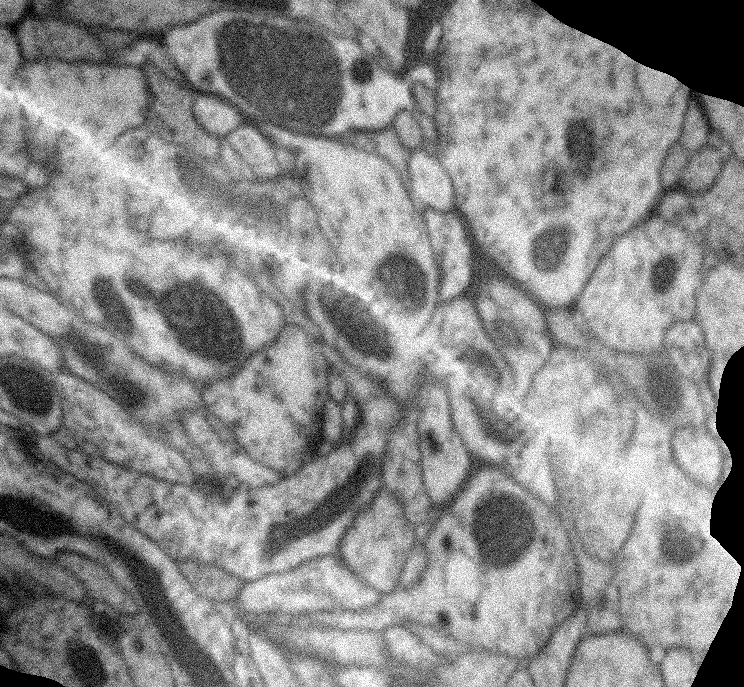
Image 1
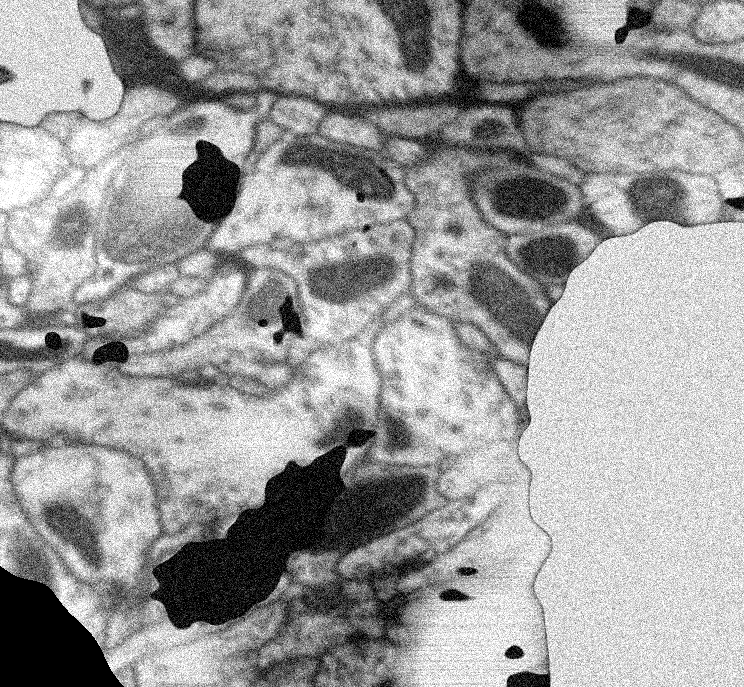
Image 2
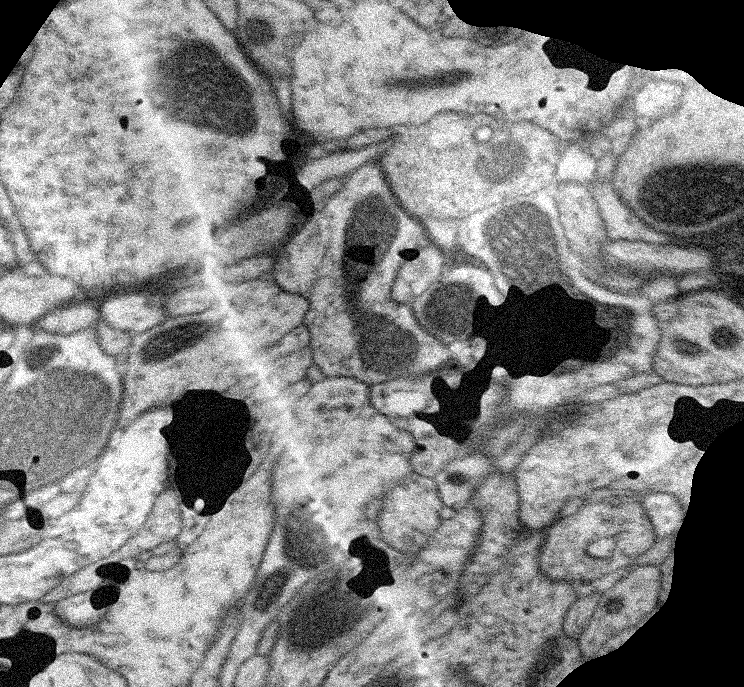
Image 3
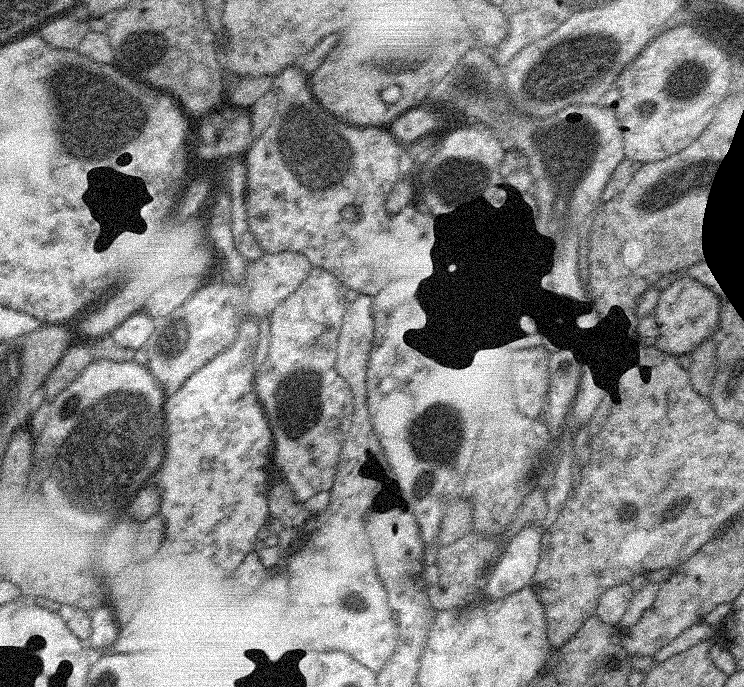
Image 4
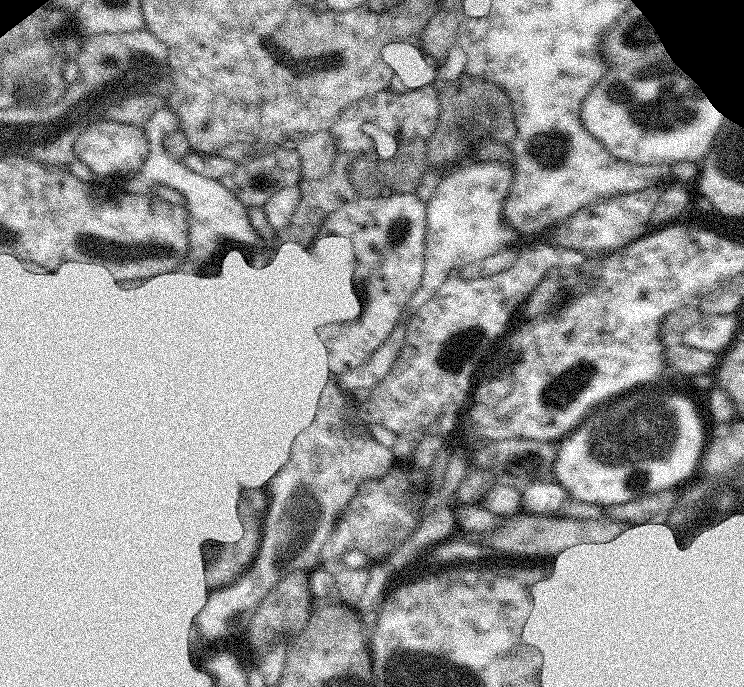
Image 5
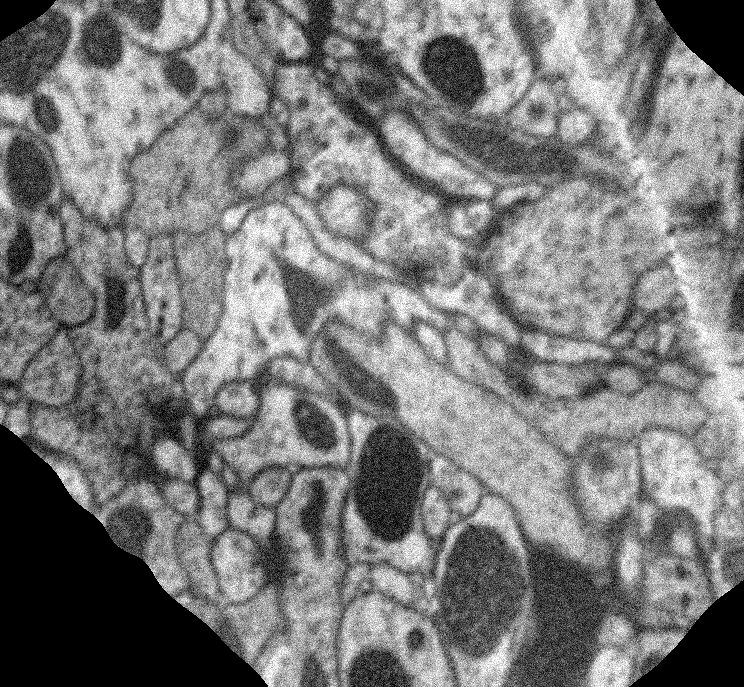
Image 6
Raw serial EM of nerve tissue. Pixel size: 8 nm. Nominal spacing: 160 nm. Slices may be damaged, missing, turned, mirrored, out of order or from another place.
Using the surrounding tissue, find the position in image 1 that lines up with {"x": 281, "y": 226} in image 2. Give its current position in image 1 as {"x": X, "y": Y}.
{"x": 318, "y": 194}

